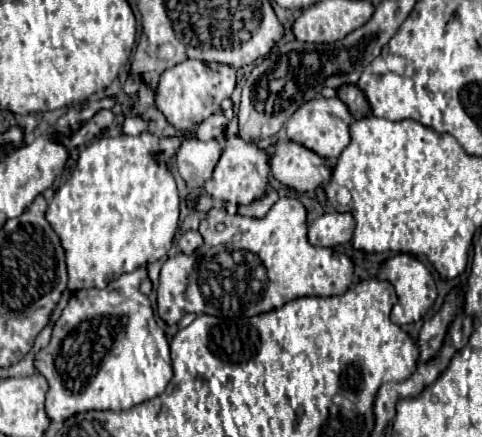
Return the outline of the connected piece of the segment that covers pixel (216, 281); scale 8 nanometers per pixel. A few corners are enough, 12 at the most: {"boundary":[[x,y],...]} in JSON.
{"boundary":[[306,207],[208,211],[166,259],[158,315],[254,317],[342,295],[348,255],[312,247]]}

